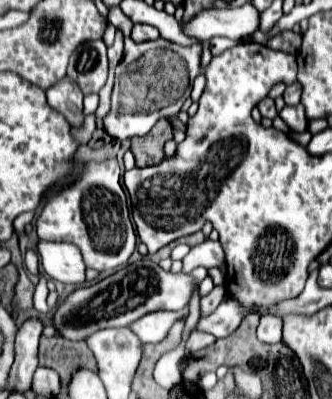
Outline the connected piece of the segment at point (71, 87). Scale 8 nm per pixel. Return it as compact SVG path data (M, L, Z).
M62 78L56 82L56 86L50 86L46 90L48 104L66 116L66 120L74 126L80 126L82 116L82 92L78 90L78 84L72 78Z

